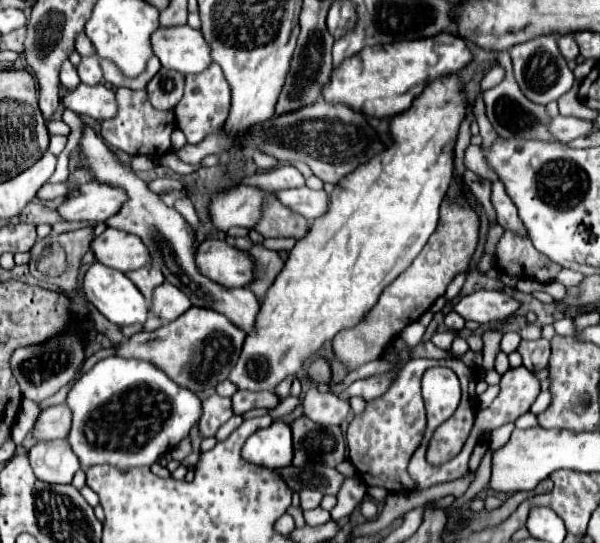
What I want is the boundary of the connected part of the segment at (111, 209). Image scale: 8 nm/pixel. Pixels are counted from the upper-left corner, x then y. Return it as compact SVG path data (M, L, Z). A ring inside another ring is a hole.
M87 182L71 192L71 196L57 206L57 212L69 222L105 222L109 216L119 212L125 198L127 196L121 188L115 190L107 184Z

